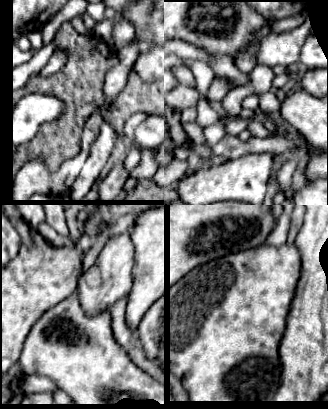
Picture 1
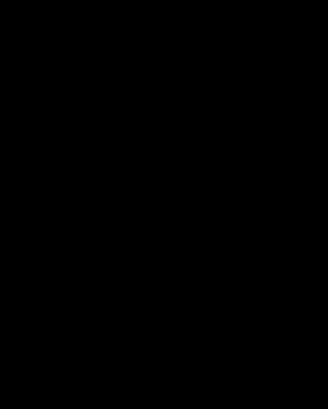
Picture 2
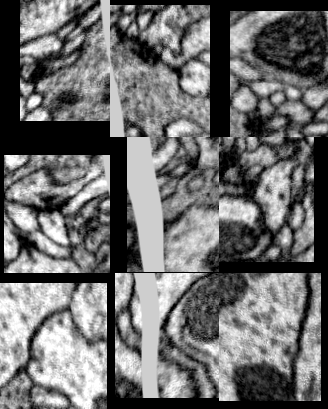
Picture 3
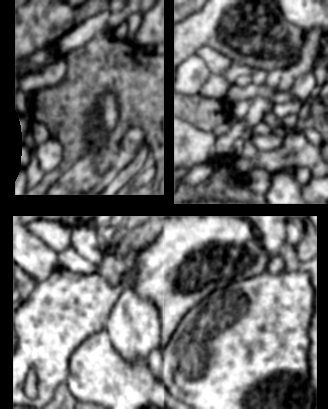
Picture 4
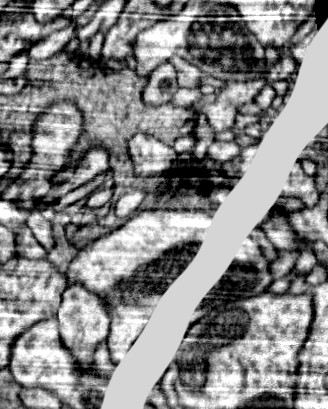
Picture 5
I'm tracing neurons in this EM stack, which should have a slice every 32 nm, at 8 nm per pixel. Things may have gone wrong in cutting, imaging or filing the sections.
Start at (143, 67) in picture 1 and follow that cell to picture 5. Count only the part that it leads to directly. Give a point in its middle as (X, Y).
(161, 87)

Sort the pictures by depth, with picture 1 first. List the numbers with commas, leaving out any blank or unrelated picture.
1, 3, 4, 5

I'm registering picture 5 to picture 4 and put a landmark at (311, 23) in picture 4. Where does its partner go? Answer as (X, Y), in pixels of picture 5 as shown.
(270, 33)

